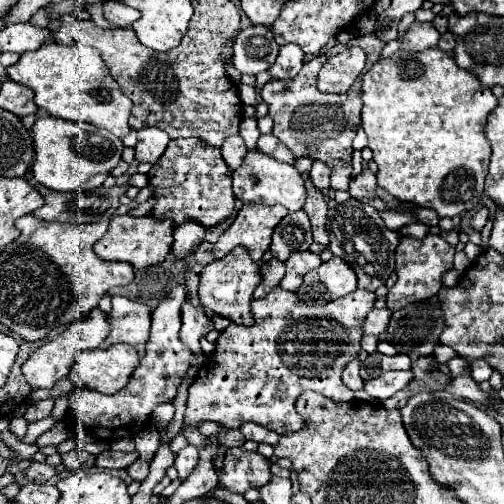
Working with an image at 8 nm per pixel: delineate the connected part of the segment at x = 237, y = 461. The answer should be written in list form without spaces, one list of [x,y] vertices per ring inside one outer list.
[[[228,449],[224,457],[224,467],[218,473],[224,489],[234,493],[244,493],[250,487],[260,487],[268,483],[270,477],[270,461],[260,457],[256,451]]]

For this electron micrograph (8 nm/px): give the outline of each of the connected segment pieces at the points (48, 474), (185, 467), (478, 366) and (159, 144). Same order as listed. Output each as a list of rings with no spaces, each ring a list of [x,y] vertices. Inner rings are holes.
[[[32,463],[32,465],[28,467],[28,471],[26,471],[26,477],[28,477],[30,481],[34,481],[34,483],[46,483],[46,481],[50,481],[54,475],[56,475],[54,467],[50,467],[50,465],[46,465],[46,463]]]
[[[186,445],[184,449],[180,449],[174,463],[174,467],[178,469],[178,477],[180,479],[188,477],[188,473],[192,473],[196,463],[198,463],[198,449],[194,445]]]
[[[476,359],[470,363],[470,375],[476,383],[482,383],[482,381],[488,381],[490,375],[492,375],[492,367],[484,361],[484,359]]]
[[[156,127],[138,129],[138,143],[136,143],[136,161],[156,163],[156,159],[166,151],[170,137]]]

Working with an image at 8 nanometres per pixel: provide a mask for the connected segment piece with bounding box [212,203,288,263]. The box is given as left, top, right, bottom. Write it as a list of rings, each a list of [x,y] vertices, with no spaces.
[[[244,203],[234,223],[214,243],[214,251],[212,251],[214,257],[222,259],[234,247],[242,245],[248,249],[252,261],[258,263],[270,245],[274,227],[286,215],[288,215],[288,209],[284,205],[268,207],[268,205],[258,205],[258,203]]]

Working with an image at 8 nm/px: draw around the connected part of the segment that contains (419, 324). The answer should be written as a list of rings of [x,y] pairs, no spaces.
[[[434,295],[394,311],[386,329],[386,341],[394,345],[398,353],[406,353],[416,361],[418,355],[432,355],[434,347],[440,343],[442,329],[442,303],[438,295]]]

